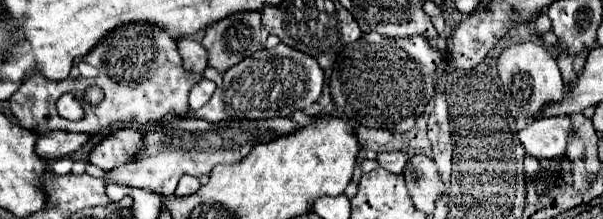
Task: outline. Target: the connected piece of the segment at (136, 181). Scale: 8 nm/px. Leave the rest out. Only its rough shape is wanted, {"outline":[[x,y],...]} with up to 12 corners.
{"outline":[[172,119],[108,173],[174,195],[182,175],[242,161],[292,119]]}

